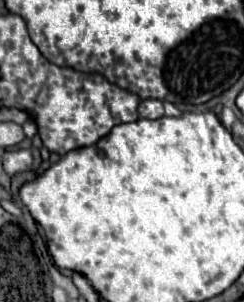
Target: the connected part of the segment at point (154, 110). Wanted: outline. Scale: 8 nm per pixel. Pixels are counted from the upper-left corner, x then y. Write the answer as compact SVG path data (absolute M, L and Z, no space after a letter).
M143 100L139 104L139 114L141 114L141 118L157 120L163 116L163 102L161 100Z

